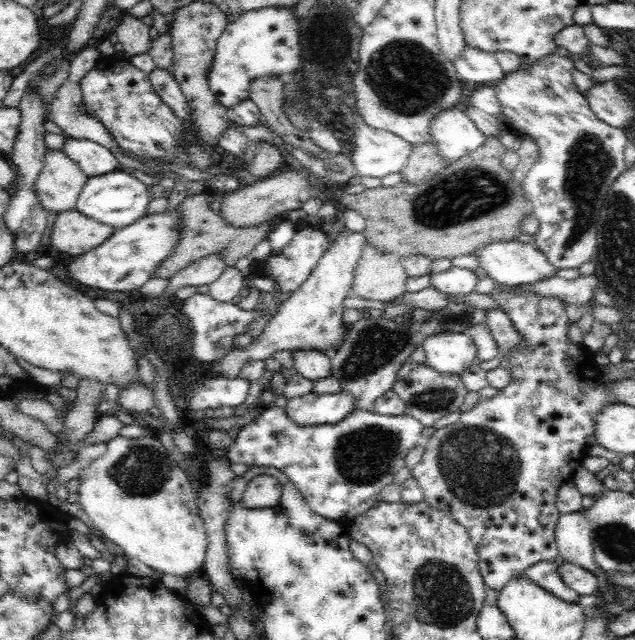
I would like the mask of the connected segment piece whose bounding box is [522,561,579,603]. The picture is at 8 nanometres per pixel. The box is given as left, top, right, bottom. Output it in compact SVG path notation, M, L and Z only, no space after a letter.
M540 561L524 570L522 577L528 577L532 583L552 593L556 598L568 603L577 603L579 594L568 588L568 585L564 585L562 577L556 571L556 564L557 561Z

